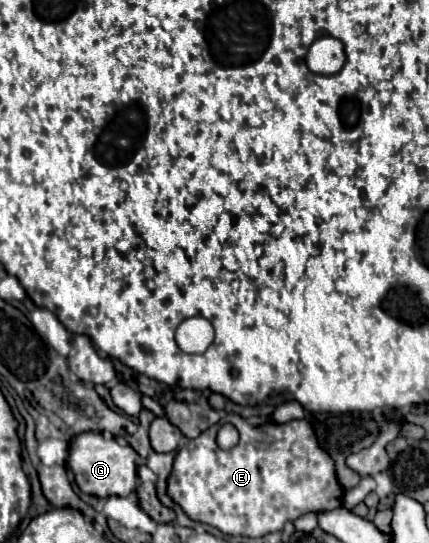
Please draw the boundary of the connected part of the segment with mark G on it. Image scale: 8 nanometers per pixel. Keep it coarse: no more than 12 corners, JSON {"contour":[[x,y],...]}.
{"contour":[[100,432],[68,444],[66,466],[94,496],[136,490],[140,458]]}

